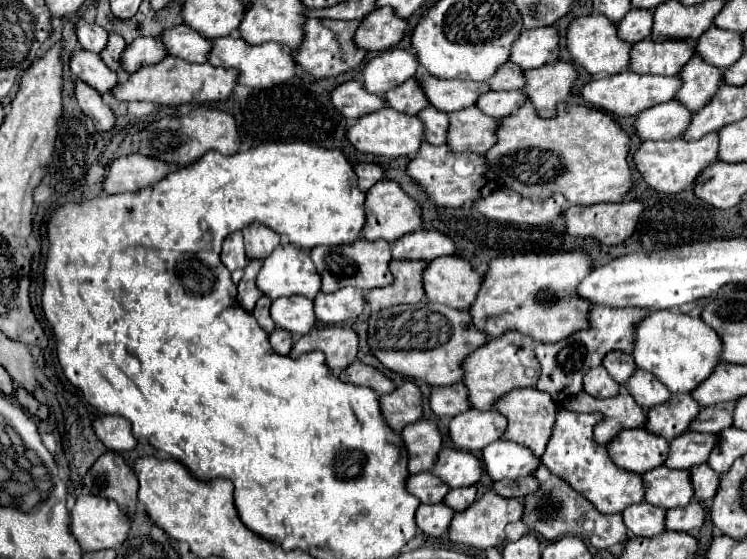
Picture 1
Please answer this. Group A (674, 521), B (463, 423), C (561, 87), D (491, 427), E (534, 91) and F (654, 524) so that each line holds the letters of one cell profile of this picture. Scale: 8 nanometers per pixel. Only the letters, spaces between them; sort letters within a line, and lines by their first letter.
A
B D
C E
F

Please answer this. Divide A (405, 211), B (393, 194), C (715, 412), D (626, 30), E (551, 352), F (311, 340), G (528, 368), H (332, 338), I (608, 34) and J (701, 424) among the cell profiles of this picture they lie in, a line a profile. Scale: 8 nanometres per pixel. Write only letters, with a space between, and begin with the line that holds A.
A B
C J
D
E
F H
G
I

